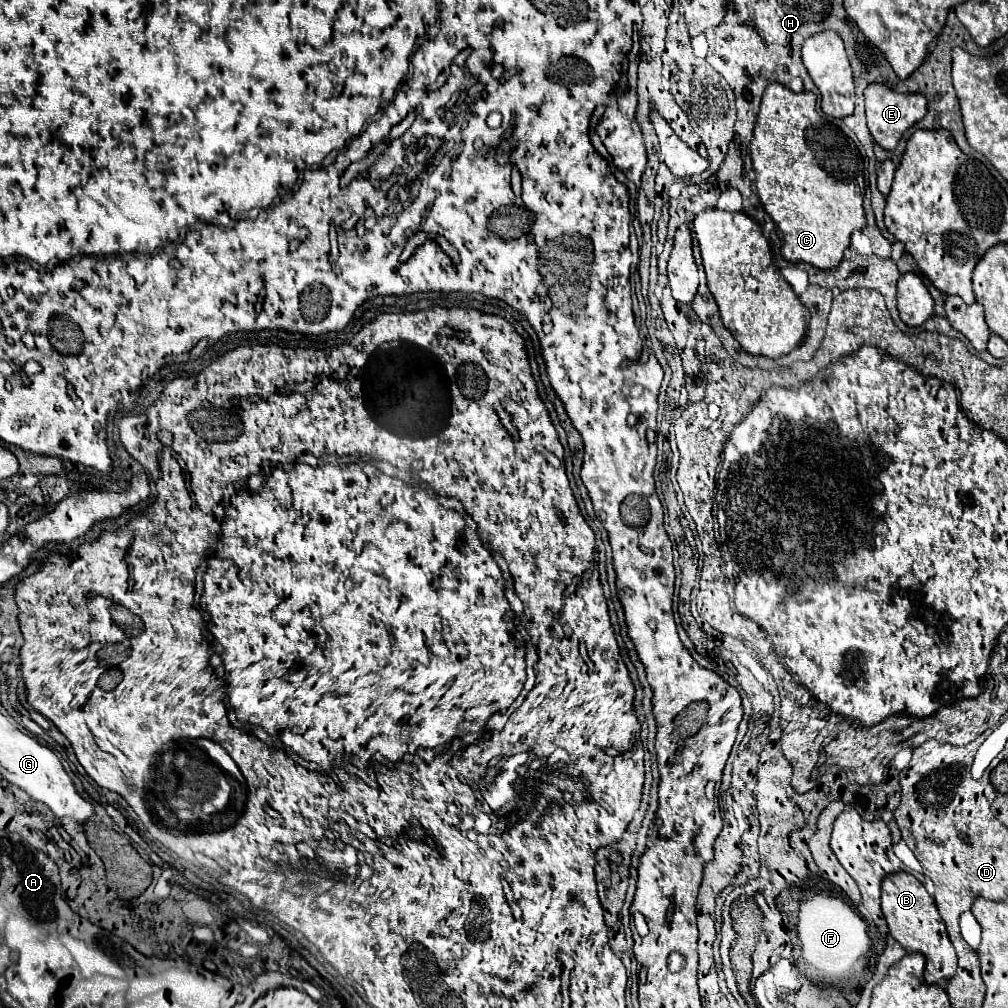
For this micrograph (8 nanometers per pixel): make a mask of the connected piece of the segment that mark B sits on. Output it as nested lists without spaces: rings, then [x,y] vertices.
[[[893,873],[883,879],[881,885],[881,911],[885,915],[889,933],[909,951],[923,953],[927,959],[925,965],[925,981],[927,983],[943,983],[955,975],[957,955],[949,941],[945,923],[937,913],[937,905],[933,897],[927,893],[923,883],[919,883],[911,873]]]

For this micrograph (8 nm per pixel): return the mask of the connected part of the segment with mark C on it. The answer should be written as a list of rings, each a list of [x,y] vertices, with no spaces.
[[[771,83],[771,87],[765,89],[757,115],[755,135],[751,141],[751,159],[755,169],[757,195],[763,203],[763,209],[771,215],[777,229],[783,233],[783,257],[787,261],[805,261],[813,267],[819,267],[821,271],[837,267],[849,249],[851,233],[867,225],[863,209],[863,157],[855,141],[835,123],[825,121],[825,117],[817,113],[817,99],[813,93],[793,93],[785,85]]]

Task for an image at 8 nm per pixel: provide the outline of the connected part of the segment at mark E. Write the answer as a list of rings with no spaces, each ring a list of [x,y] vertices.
[[[871,83],[865,89],[865,113],[867,113],[867,127],[873,139],[883,149],[895,149],[901,135],[917,121],[921,121],[927,113],[927,99],[919,93],[897,93],[885,87],[883,83]]]

